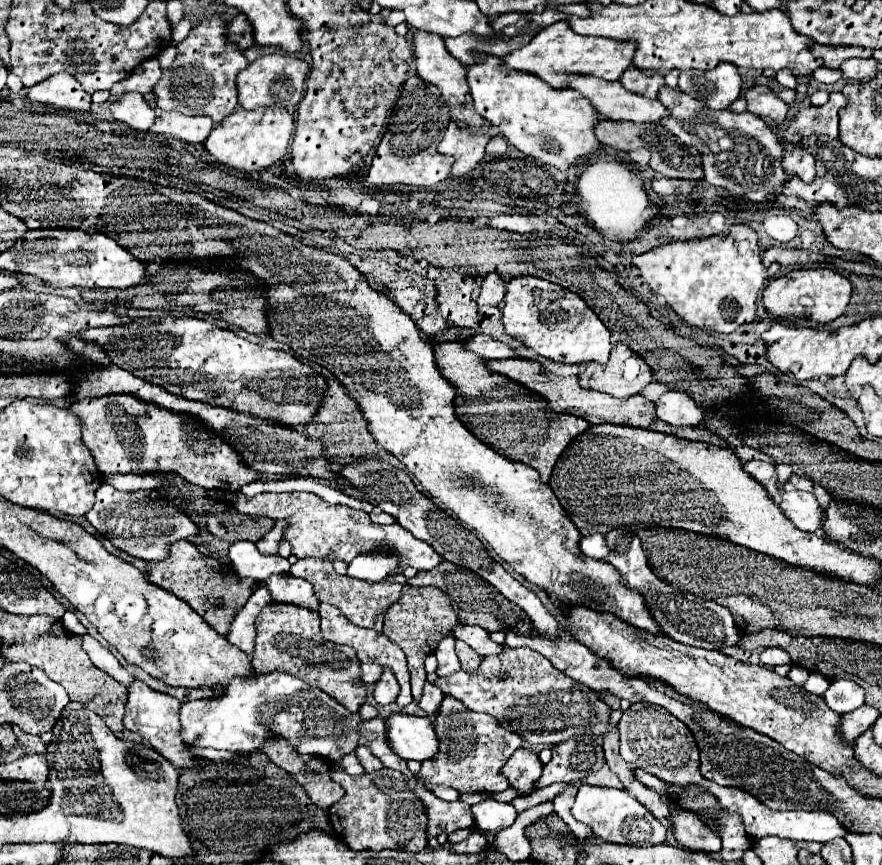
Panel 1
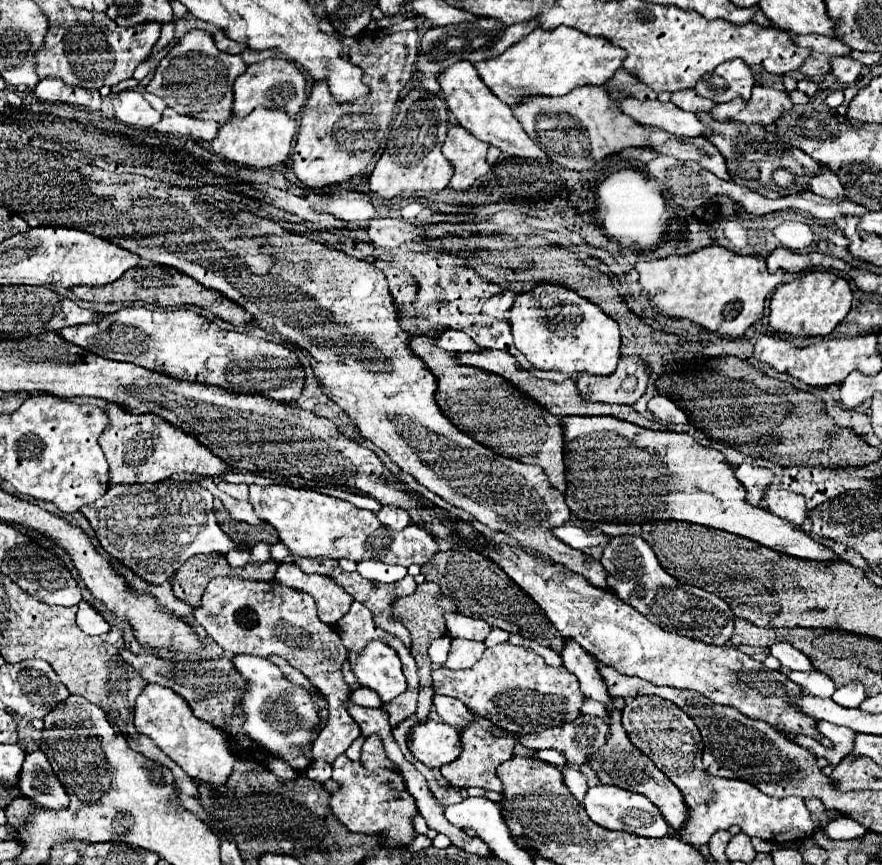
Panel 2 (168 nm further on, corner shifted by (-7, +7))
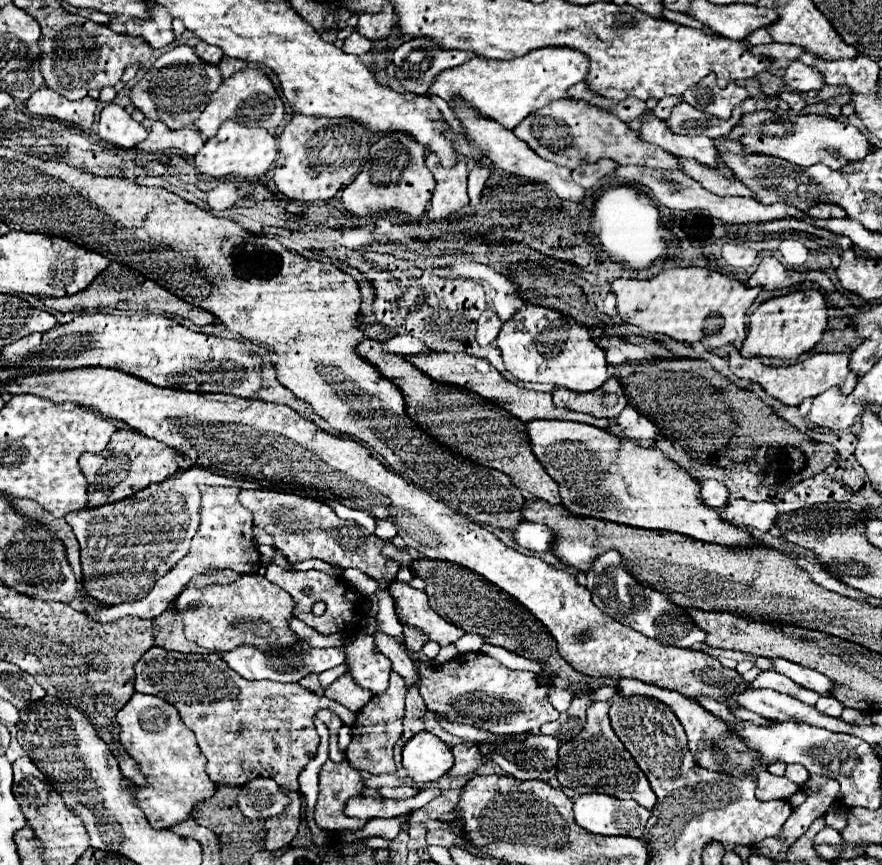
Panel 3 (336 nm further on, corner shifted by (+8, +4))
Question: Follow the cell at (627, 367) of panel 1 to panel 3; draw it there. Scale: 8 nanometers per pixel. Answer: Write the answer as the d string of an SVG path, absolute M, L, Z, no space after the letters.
M610 377L604 383L604 387L600 387L600 391L592 391L588 395L580 395L564 387L556 387L552 391L552 397L556 407L566 407L572 411L582 411L604 419L616 419L618 413L626 407L626 397L616 377Z

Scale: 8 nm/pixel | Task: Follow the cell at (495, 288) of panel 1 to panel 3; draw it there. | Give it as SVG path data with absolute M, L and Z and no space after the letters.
M484 311L484 315L478 319L478 331L476 331L476 337L478 337L478 345L486 347L486 345L492 345L494 339L498 337L500 333L500 319L494 311Z

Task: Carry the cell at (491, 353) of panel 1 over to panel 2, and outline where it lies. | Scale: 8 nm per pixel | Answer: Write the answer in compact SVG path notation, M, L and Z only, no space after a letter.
M447 330L437 340L443 350L451 350L451 352L477 352L477 350L481 350L481 346L477 342L469 340L469 336L465 336L465 332L461 332L461 330Z

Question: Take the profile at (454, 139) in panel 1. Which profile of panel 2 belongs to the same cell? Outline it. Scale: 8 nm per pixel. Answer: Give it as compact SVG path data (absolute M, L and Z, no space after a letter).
M457 124L449 128L443 142L443 154L455 168L455 174L449 182L451 188L467 190L489 170L489 164L485 160L487 148L489 144L471 136L463 126Z

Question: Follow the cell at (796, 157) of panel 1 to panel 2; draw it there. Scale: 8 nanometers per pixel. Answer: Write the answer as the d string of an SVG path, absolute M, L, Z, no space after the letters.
M821 166L819 172L809 180L809 190L819 196L827 196L829 200L845 200L845 192L837 174L827 166Z

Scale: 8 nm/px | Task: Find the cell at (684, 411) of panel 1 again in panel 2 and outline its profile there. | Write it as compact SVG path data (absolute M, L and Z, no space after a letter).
M659 394L651 398L647 408L653 412L653 416L659 422L665 422L665 424L687 424L689 422L685 410L667 394Z

